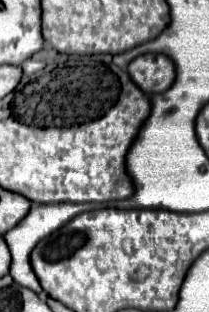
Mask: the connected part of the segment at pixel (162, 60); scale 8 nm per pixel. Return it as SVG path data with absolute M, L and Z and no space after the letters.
M144 53L128 65L132 81L146 93L164 93L176 79L176 67L162 53Z

